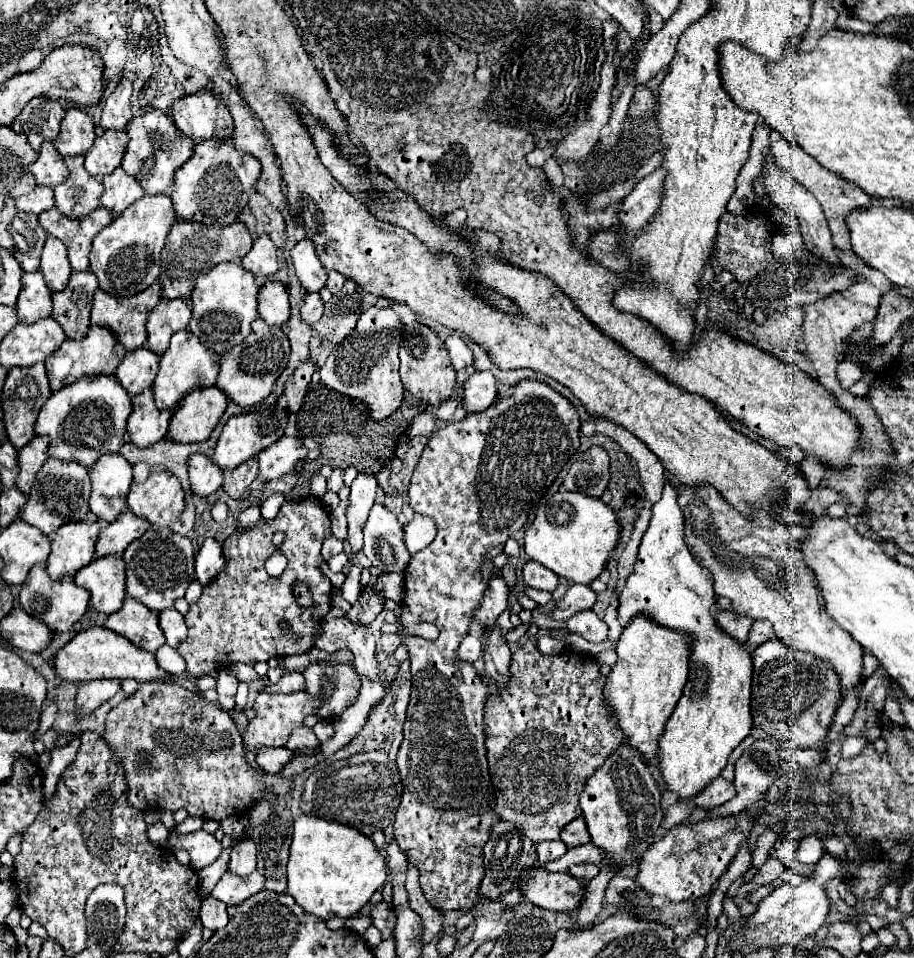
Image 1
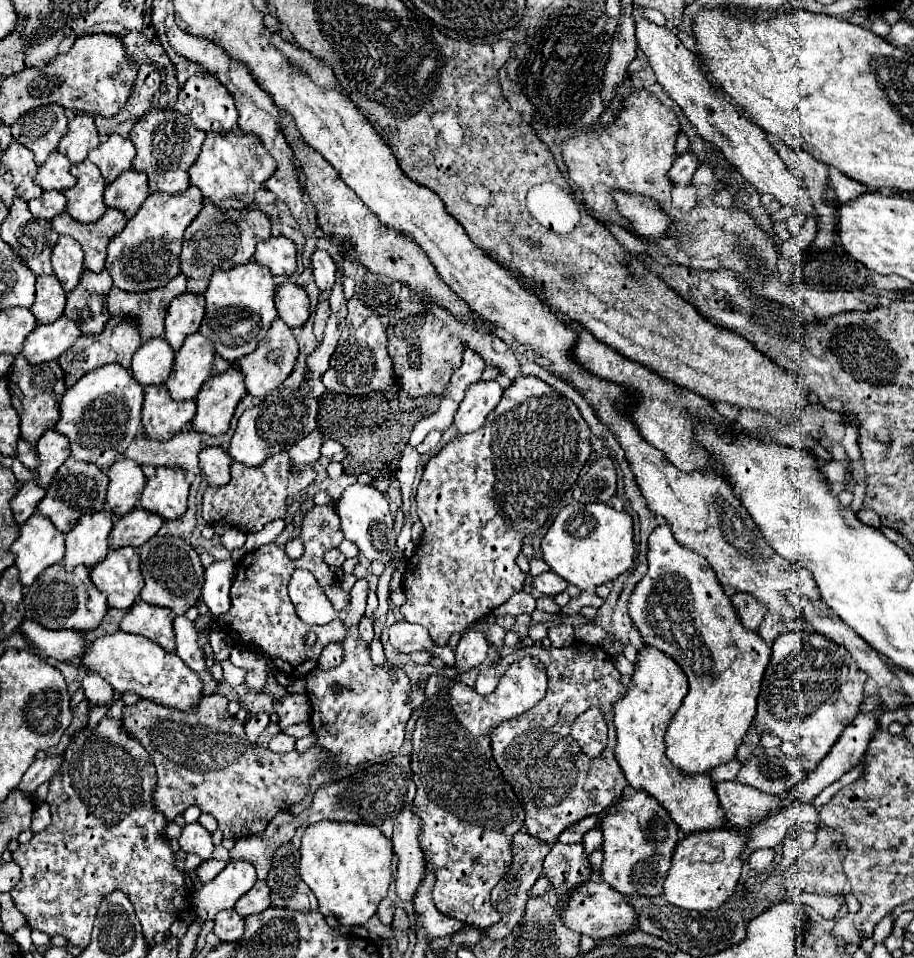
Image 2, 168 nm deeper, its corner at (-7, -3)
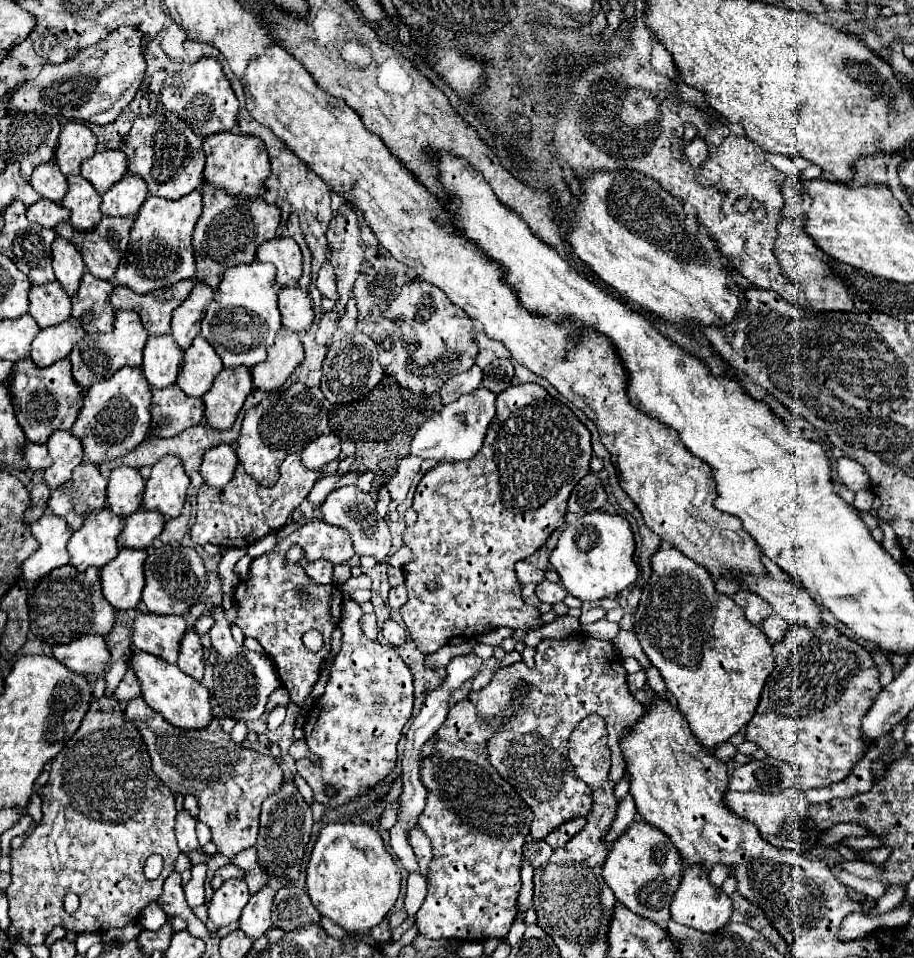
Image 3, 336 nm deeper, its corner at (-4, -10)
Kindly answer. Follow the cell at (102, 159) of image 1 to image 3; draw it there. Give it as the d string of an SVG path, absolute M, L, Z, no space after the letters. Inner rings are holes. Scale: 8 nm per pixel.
M107 149L87 159L81 167L81 175L93 183L99 195L103 195L127 173L127 163L129 159L123 151Z

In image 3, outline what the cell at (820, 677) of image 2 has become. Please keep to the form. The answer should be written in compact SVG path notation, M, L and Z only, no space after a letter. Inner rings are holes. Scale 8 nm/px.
M791 627L787 635L773 645L773 653L775 669L767 677L753 719L747 723L745 739L755 741L771 757L789 763L795 773L795 788L801 791L827 787L845 779L853 765L867 753L867 743L863 743L863 735L859 735L859 723L881 691L879 671L875 669L871 653L833 627L819 631Z

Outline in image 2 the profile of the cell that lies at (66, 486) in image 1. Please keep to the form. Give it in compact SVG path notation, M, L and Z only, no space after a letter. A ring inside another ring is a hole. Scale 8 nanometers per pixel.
M68 458L60 466L56 480L48 486L44 500L38 504L38 512L42 516L50 518L54 522L54 526L66 534L74 528L74 524L78 522L78 518L82 514L94 514L104 508L106 488L108 488L108 476L102 468L98 468L96 464L86 464L86 462L78 462L74 458Z

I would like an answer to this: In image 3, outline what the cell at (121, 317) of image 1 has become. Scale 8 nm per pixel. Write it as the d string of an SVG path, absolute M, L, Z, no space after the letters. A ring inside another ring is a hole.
M179 281L171 287L153 291L151 295L135 295L127 287L115 287L111 293L113 311L137 311L141 315L143 327L149 329L151 337L167 335L171 323L171 311L179 307L193 289L193 281Z

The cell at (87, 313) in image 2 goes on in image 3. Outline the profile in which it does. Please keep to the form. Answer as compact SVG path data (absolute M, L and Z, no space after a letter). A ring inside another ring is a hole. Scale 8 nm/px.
M91 273L83 275L81 287L71 299L71 317L81 323L85 333L109 333L113 329L115 313L109 303L111 291L111 281L99 281Z

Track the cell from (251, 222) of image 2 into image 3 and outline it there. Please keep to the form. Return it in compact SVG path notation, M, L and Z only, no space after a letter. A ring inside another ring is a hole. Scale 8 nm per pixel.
M203 187L203 213L193 231L193 249L195 249L195 277L201 283L207 283L211 289L217 289L223 273L231 265L255 261L255 249L273 239L281 223L279 207L269 205L263 199L231 197L215 187Z

